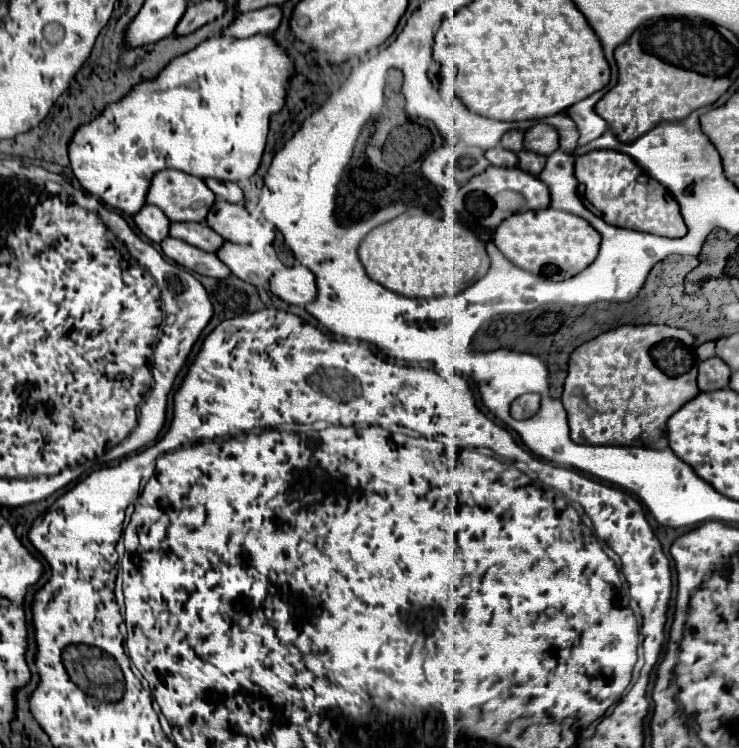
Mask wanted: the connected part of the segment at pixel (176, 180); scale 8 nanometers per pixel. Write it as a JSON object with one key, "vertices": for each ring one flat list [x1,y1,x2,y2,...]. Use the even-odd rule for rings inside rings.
{"vertices":[[159,171,153,177,153,183,149,187,147,203,159,207,173,223,185,223,185,221,205,223,205,219,215,203,215,195,205,185,203,179,197,179,193,175,185,175,183,171]]}

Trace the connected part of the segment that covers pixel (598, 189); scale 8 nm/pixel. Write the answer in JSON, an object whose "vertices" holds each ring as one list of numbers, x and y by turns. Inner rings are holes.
{"vertices":[[591,151,581,155,575,161,575,177,579,181,581,201,593,215,601,217,603,221,609,221,615,227,661,237,683,237,687,233,687,225,683,223,677,201,629,155,619,151]]}

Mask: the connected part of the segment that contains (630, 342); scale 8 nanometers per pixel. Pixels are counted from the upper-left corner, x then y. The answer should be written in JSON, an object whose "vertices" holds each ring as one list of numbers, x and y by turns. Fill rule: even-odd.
{"vertices":[[627,325,601,333,599,337,577,347,569,359,569,373,561,397,569,415,571,439,581,445,637,445,649,449,665,449,667,419,679,411,685,401,693,399,700,392,697,385,697,357,693,345,689,345,689,339,693,337,677,327]]}

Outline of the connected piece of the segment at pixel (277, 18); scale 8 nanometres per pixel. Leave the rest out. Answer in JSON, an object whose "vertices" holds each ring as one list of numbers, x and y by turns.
{"vertices":[[269,5,265,9,255,9,255,11,241,13,237,17,237,23,233,23,233,27,225,33,233,35,233,37,251,37,251,35,259,35,259,33,269,35,281,25,281,19,283,19,281,7,279,5]]}

